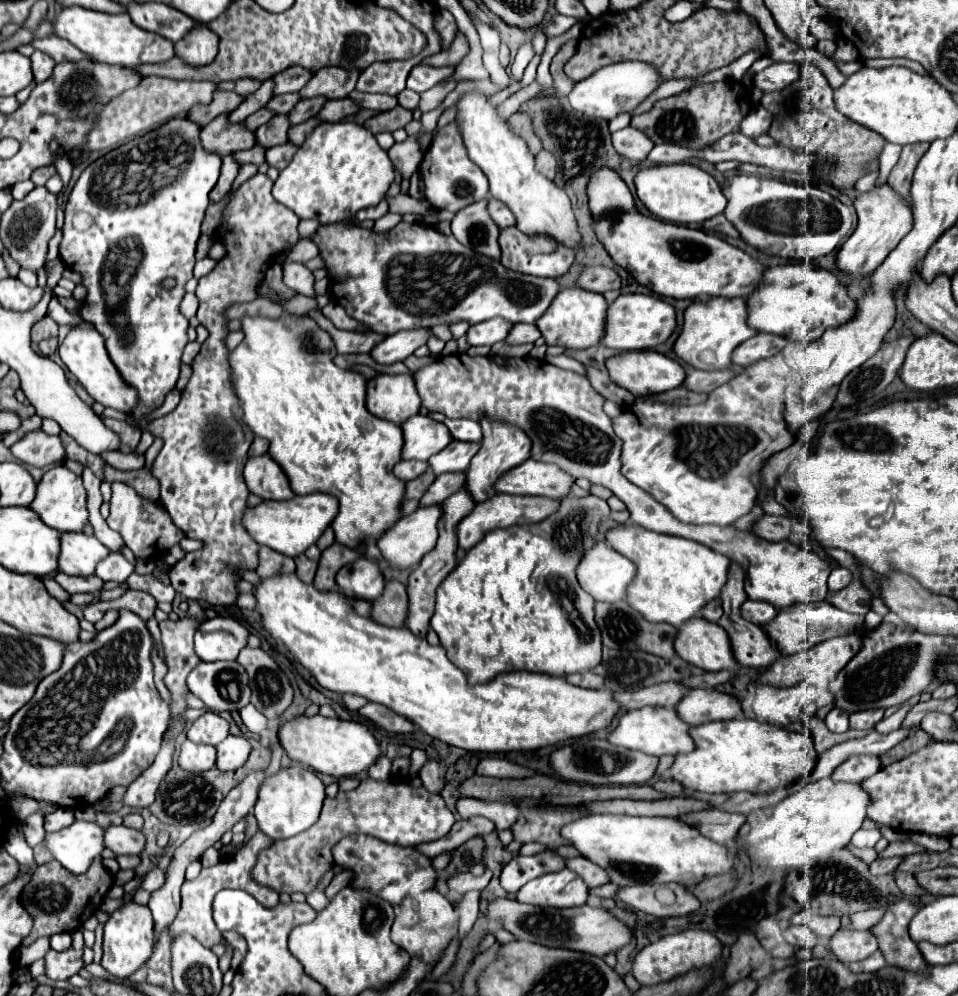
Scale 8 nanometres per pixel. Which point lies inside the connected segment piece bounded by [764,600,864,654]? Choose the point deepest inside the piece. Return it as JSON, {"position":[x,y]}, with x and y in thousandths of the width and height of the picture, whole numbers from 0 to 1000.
{"position":[833,631]}

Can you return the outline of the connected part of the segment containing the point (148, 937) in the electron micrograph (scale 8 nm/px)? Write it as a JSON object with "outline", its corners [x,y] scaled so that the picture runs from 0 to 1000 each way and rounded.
{"outline":[[[140,906],[129,908],[121,914],[109,930],[109,960],[106,970],[121,982],[134,982],[140,978],[150,966],[154,966],[161,952],[161,928],[159,918],[152,910],[144,910]]]}

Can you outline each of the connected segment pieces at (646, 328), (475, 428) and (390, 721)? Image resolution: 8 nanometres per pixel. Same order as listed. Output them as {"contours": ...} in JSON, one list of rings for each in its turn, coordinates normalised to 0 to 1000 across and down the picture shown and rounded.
{"contours":[[[[647,295],[635,309],[635,339],[630,347],[643,351],[678,351],[693,345],[706,331],[706,311],[685,299],[674,295]]],[[[466,420],[463,426],[468,428],[470,436],[474,442],[484,442],[484,444],[501,444],[503,442],[503,430],[497,422],[470,422]]],[[[384,705],[382,709],[378,709],[374,713],[380,721],[388,723],[390,727],[395,727],[397,731],[405,733],[405,735],[413,735],[413,737],[426,737],[432,733],[432,727],[420,719],[415,719],[413,715],[409,715],[407,711],[392,707],[392,705]]]]}

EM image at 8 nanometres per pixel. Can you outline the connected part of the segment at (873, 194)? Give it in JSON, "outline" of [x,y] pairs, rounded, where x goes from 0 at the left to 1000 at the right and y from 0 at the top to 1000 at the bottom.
{"outline":[[[919,185],[906,193],[894,195],[891,207],[896,213],[896,227],[875,253],[875,269],[885,273],[887,279],[898,279],[914,271],[931,253],[931,249],[935,249],[935,245],[952,231],[954,215],[950,209],[950,201],[937,195],[929,185]]]}

